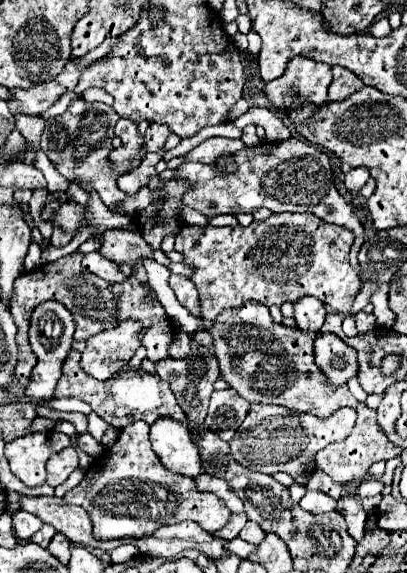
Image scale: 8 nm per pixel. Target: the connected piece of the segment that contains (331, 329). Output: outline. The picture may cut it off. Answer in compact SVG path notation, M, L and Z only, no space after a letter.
M328 315L324 325L322 325L322 333L336 333L338 337L342 337L346 341L346 335L342 333L342 317L340 315Z

